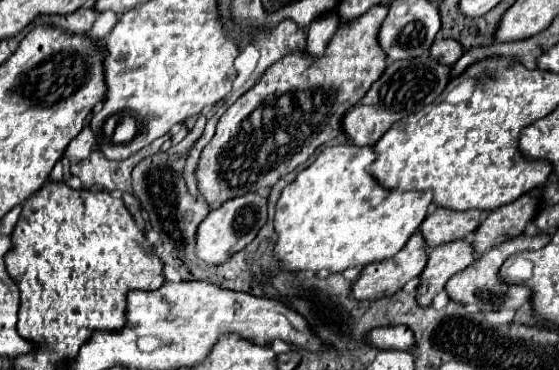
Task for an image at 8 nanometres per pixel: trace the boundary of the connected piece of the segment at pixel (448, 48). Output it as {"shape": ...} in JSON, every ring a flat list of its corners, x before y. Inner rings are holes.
{"shape":[[437,38,431,46,431,56,441,64,453,66,461,58,461,54,463,54,461,44,451,38]]}

